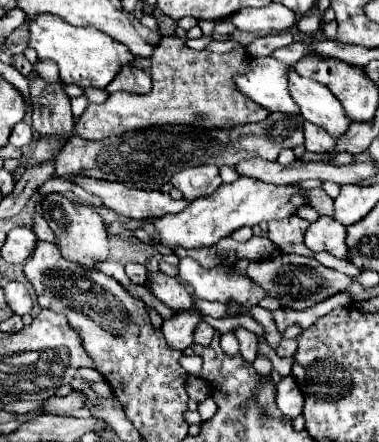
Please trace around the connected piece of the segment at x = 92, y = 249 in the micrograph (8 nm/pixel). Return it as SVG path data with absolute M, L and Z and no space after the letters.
M47 194L45 200L41 200L41 204L43 204L43 216L55 234L55 246L59 248L63 258L67 258L69 262L79 262L89 270L97 270L99 262L109 260L107 228L101 216L91 206L73 204L59 194Z

